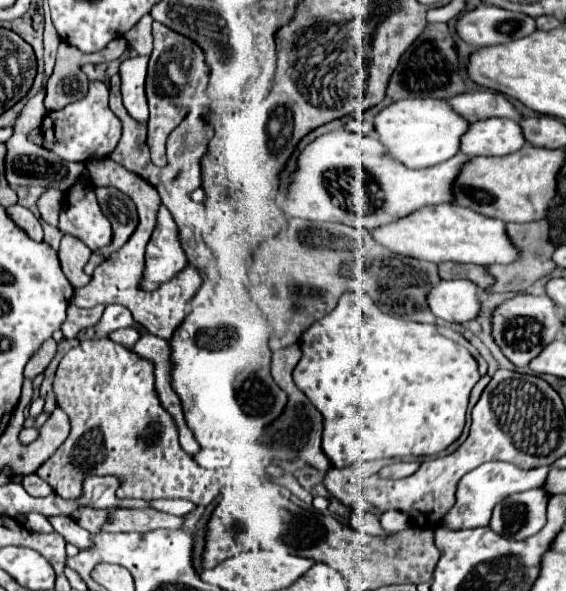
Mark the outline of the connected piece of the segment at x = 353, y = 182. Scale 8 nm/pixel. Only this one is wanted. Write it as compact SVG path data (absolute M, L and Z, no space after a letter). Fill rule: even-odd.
M329 132L311 142L297 158L297 172L291 178L283 212L305 220L341 222L353 228L375 230L399 218L405 218L425 206L453 204L453 182L463 164L471 158L455 154L449 162L431 168L411 170L389 158L379 138L355 132Z

